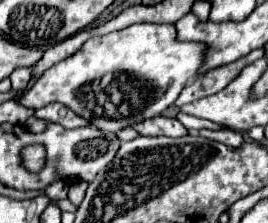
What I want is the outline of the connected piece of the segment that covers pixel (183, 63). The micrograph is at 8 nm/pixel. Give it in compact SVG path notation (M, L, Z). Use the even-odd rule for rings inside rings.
M142 22L142 24L132 24L132 26L124 28L124 30L110 32L110 34L106 34L106 36L94 36L94 38L86 40L76 54L72 54L70 58L64 58L62 62L58 62L58 64L54 64L52 68L48 68L48 70L40 76L40 80L18 100L18 104L24 106L24 108L32 108L32 110L44 108L46 104L52 104L52 102L66 104L74 114L78 114L78 116L82 116L84 120L88 120L90 126L94 126L94 128L98 128L98 130L104 130L104 132L118 132L118 130L122 130L122 128L126 128L126 126L134 126L134 124L138 124L138 122L142 122L142 120L156 118L156 116L160 116L168 106L172 106L172 104L176 102L178 94L182 92L182 88L184 88L186 84L190 84L190 80L194 80L196 74L198 74L198 70L202 68L204 58L206 58L206 48L208 48L208 46L206 46L206 44L200 44L200 42L180 42L180 40L176 38L176 28L174 28L174 24L146 24L146 22Z

